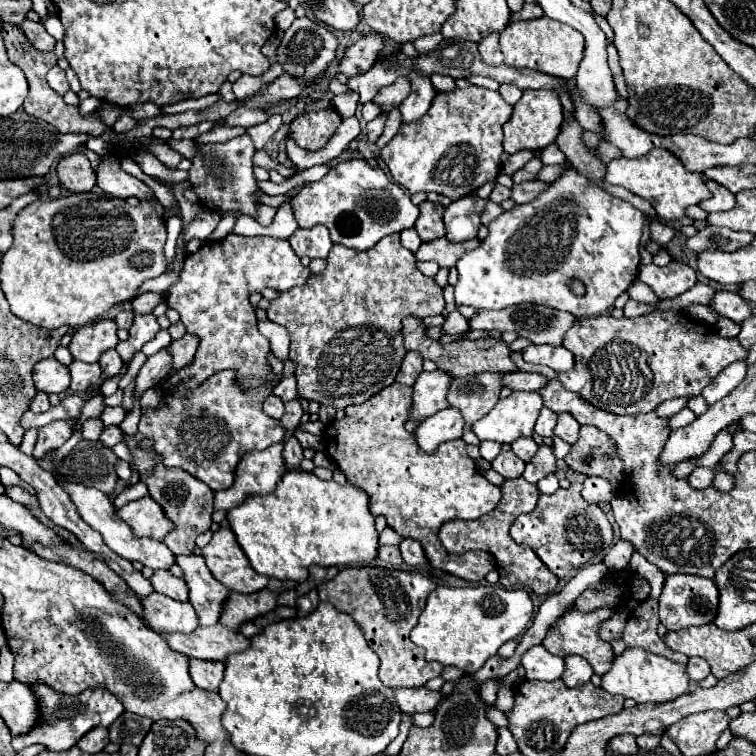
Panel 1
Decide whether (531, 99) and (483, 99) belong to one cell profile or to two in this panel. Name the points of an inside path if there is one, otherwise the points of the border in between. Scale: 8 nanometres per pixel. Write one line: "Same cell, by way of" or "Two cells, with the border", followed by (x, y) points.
Two cells, with the border (505, 151), (503, 147), (503, 127), (504, 124), (512, 117), (513, 107)

